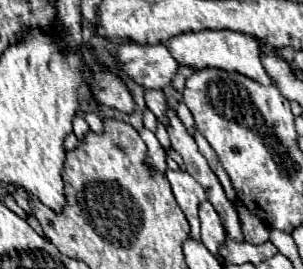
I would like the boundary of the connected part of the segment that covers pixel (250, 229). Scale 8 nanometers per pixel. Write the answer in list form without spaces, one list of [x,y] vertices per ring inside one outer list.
[[[235,201],[235,208],[239,213],[239,220],[243,231],[244,238],[247,242],[260,245],[268,242],[268,226],[259,218],[252,215],[244,205]]]

